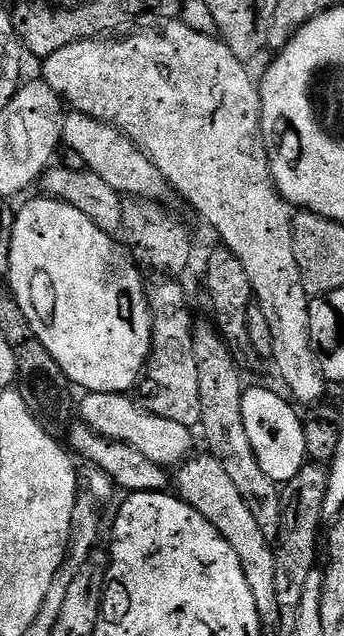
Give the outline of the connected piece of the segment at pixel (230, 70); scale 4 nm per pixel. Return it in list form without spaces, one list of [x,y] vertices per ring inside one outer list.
[[[180,18],[162,20],[155,24],[158,24],[155,28],[142,28],[139,32],[124,37],[123,40],[95,38],[64,46],[64,50],[56,50],[56,54],[45,57],[43,64],[46,65],[40,72],[41,79],[45,80],[46,85],[57,96],[62,97],[73,111],[83,112],[100,122],[111,123],[115,128],[119,128],[137,148],[142,149],[142,153],[158,167],[160,174],[164,174],[171,189],[175,193],[179,192],[198,211],[199,218],[208,227],[218,231],[218,236],[222,239],[219,241],[243,263],[245,273],[248,274],[248,281],[251,283],[253,299],[260,306],[260,310],[264,310],[264,315],[268,318],[268,327],[272,330],[272,354],[274,355],[272,367],[282,375],[282,380],[286,383],[287,388],[285,391],[297,403],[303,406],[313,406],[325,397],[322,395],[325,394],[326,388],[328,389],[328,381],[322,375],[322,367],[318,364],[318,355],[314,353],[314,348],[310,345],[310,301],[312,298],[306,293],[300,282],[300,266],[296,266],[296,254],[292,250],[292,226],[290,225],[292,208],[283,200],[278,193],[277,186],[274,185],[266,146],[262,143],[262,93],[259,85],[256,83],[255,77],[254,80],[250,77],[250,72],[246,69],[249,67],[243,61],[237,60],[232,54],[232,50],[228,50],[228,46],[222,43],[217,35],[200,34],[196,30],[192,30],[192,26],[188,26]]]

